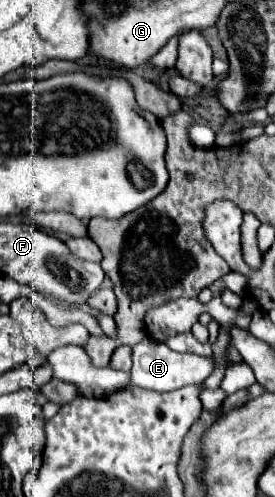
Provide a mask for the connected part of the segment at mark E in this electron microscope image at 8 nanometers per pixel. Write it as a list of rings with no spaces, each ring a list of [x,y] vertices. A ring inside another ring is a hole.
[[[145,337],[143,343],[131,345],[131,357],[133,357],[131,385],[153,391],[173,391],[185,385],[201,385],[203,379],[207,379],[217,367],[217,359],[213,355],[201,357],[195,353],[177,353],[171,351],[165,343],[153,341],[149,337]]]

